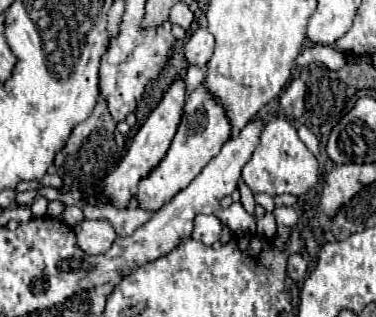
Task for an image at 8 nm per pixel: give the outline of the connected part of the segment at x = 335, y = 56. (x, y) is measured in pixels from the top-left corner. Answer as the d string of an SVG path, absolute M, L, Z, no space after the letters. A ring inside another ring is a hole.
M313 45L297 57L297 65L309 65L315 61L323 63L327 69L339 71L345 65L345 55L331 45Z

